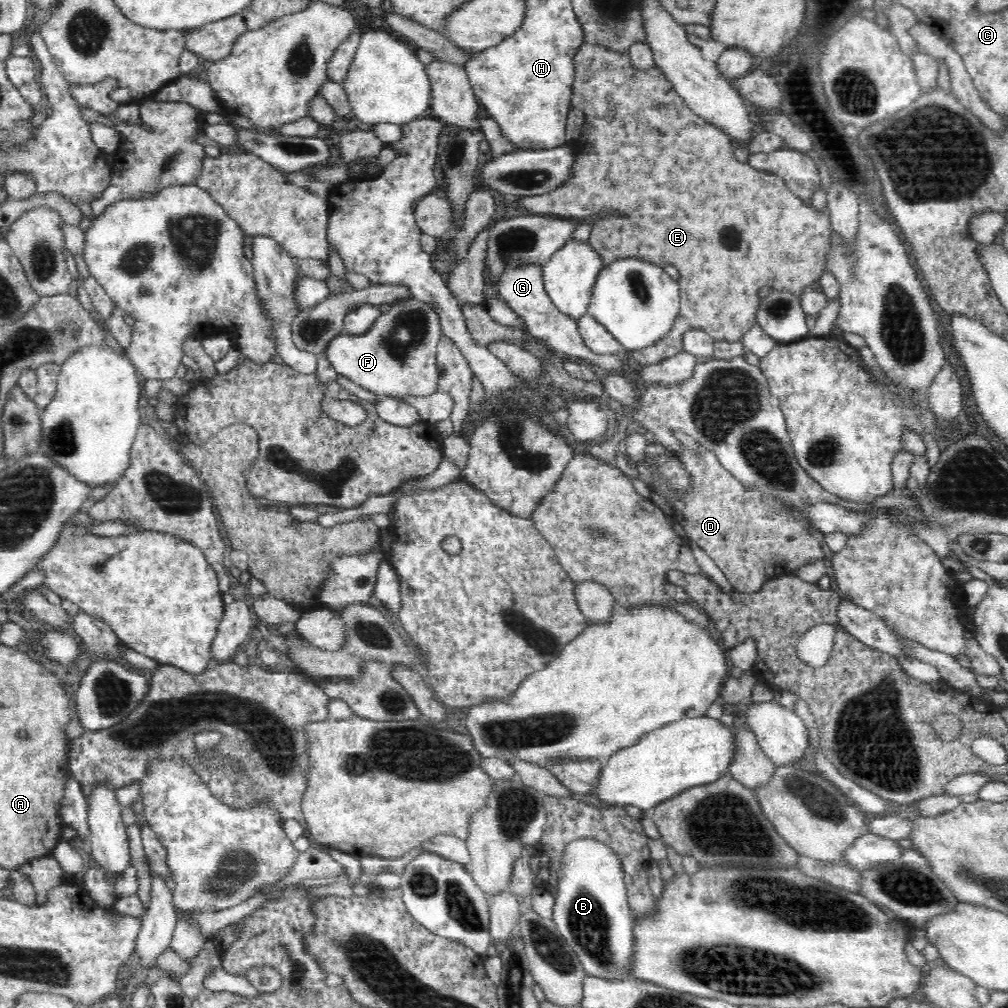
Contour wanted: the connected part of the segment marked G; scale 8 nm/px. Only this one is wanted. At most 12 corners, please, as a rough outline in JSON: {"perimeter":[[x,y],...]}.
{"perimeter":[[518,264],[498,278],[500,298],[526,332],[564,358],[624,375],[617,352],[595,354],[577,321],[556,309],[541,265]]}

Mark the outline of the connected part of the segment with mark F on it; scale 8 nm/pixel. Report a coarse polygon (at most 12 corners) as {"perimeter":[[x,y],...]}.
{"perimeter":[[396,301],[323,353],[338,375],[394,398],[439,390],[437,311]]}

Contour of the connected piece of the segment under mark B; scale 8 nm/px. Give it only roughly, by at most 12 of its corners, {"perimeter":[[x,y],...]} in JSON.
{"perimeter":[[563,853],[552,920],[586,974],[624,980],[634,915],[620,857]]}

